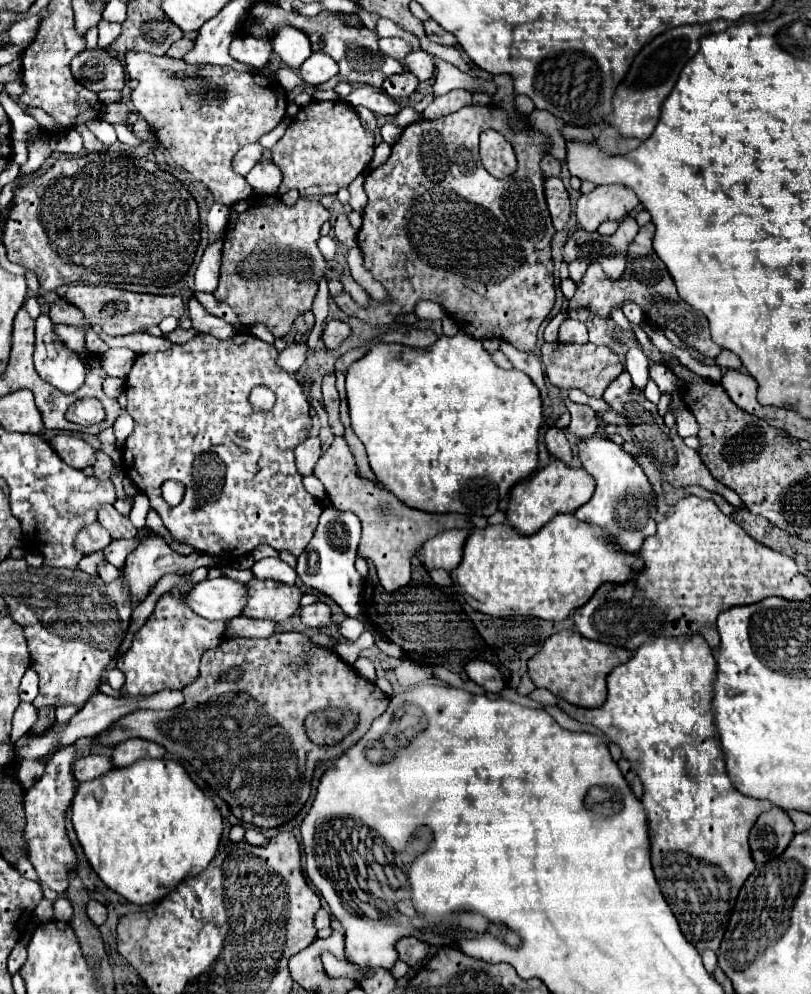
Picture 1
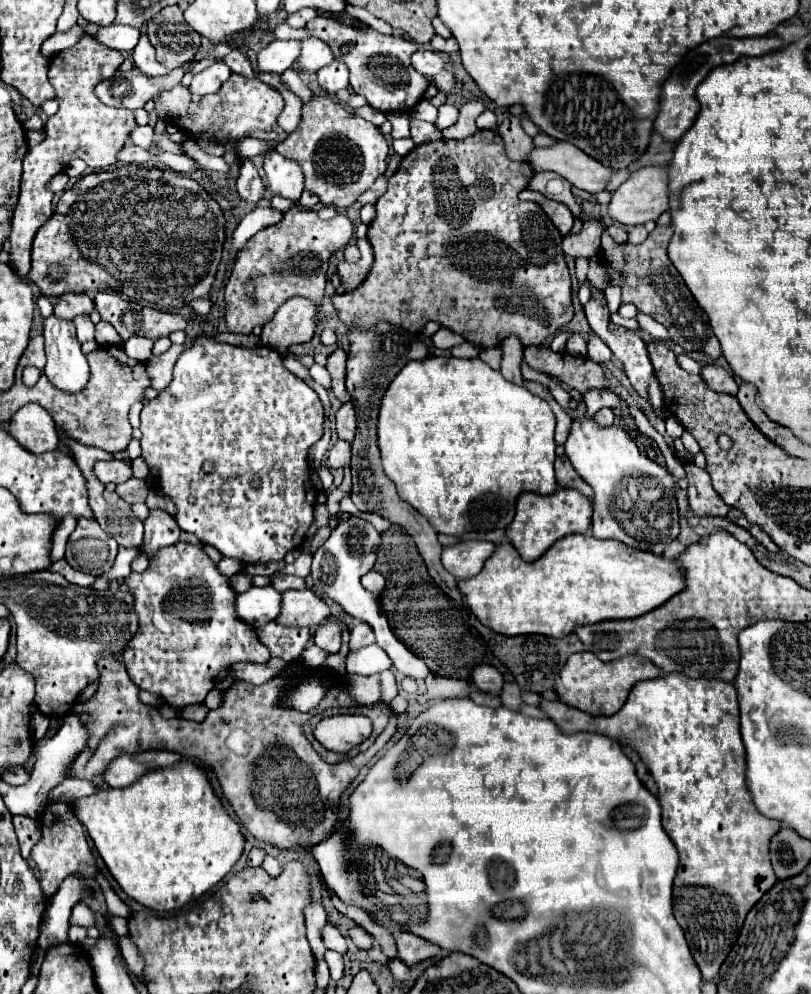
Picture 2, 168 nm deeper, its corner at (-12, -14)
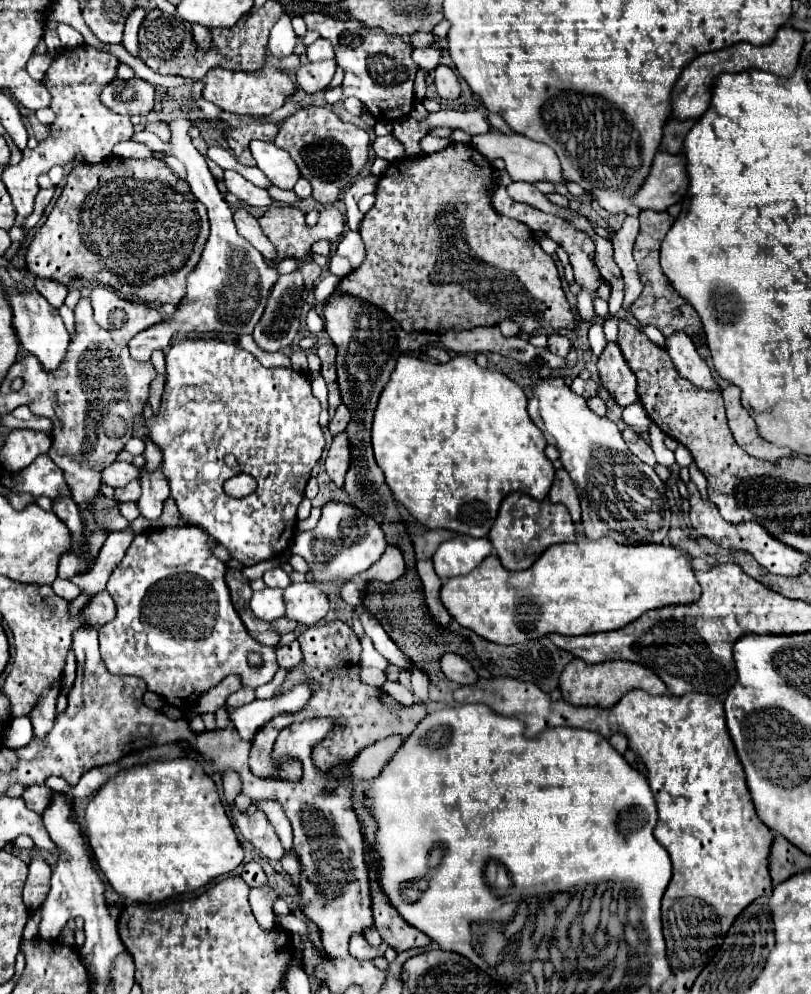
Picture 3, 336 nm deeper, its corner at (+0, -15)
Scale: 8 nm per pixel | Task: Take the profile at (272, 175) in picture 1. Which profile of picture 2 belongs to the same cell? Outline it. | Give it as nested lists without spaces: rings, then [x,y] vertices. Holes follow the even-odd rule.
[[[275,150],[267,152],[265,156],[265,176],[267,176],[267,188],[283,198],[299,200],[303,192],[303,172],[297,166],[297,162],[291,162],[277,154]]]

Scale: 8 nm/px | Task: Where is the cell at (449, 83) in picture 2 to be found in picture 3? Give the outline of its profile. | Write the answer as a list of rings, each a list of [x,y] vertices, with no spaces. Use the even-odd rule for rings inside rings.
[[[439,65],[435,69],[435,87],[441,99],[457,99],[461,95],[461,87],[459,87],[459,79],[455,75],[455,71],[447,65]]]

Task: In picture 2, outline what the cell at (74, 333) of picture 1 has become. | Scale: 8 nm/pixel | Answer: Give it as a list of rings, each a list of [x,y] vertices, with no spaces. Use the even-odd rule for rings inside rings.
[[[75,318],[75,328],[77,328],[77,340],[89,342],[93,340],[93,332],[95,332],[95,324],[89,318]]]

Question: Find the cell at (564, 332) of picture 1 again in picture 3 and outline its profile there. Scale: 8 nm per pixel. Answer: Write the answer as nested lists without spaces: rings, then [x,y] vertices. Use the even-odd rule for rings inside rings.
[[[553,333],[553,335],[547,337],[547,349],[553,351],[555,355],[559,355],[559,357],[565,357],[569,353],[569,349],[571,349],[571,343],[569,343],[567,337]]]

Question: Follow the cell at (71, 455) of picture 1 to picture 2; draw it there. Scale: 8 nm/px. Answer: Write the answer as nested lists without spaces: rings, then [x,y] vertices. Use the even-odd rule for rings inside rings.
[[[111,460],[111,462],[97,462],[93,466],[93,474],[103,482],[103,484],[119,484],[125,482],[127,478],[131,478],[131,466],[123,464],[121,460]]]

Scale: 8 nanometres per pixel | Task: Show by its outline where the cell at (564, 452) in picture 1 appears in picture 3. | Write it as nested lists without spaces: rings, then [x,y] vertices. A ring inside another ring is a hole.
[[[557,469],[555,483],[549,491],[549,501],[551,503],[563,503],[569,509],[569,515],[575,525],[581,523],[581,509],[579,509],[579,497],[575,491],[575,485],[565,469]]]

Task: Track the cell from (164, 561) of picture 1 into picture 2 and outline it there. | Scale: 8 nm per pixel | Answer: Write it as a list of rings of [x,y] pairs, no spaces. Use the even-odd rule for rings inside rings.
[[[151,510],[149,518],[145,520],[145,540],[143,540],[143,552],[149,560],[155,558],[155,554],[167,546],[173,546],[181,538],[181,530],[171,514],[163,510]]]

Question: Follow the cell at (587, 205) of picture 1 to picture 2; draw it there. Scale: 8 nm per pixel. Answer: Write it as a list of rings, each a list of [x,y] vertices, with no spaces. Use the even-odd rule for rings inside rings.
[[[645,166],[639,168],[627,182],[623,182],[615,192],[607,206],[607,218],[619,222],[627,228],[645,224],[649,220],[657,220],[659,214],[667,210],[667,170],[665,166]]]

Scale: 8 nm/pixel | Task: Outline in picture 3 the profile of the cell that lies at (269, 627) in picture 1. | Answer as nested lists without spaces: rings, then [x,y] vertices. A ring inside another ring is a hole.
[[[277,619],[277,621],[273,621],[271,623],[273,625],[273,629],[275,631],[279,631],[279,635],[285,635],[285,633],[291,633],[291,631],[295,631],[295,627],[297,627],[297,621],[291,621],[291,619]]]

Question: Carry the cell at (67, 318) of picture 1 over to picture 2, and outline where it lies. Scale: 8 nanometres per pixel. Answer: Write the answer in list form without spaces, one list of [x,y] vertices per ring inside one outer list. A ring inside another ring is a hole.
[[[65,294],[55,304],[55,316],[61,320],[73,320],[75,316],[91,316],[95,304],[85,294]]]

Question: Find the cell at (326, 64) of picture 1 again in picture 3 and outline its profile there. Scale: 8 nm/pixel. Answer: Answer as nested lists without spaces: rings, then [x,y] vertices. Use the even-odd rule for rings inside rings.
[[[335,61],[305,63],[297,69],[297,85],[307,93],[323,91],[329,87],[333,75],[335,75]]]

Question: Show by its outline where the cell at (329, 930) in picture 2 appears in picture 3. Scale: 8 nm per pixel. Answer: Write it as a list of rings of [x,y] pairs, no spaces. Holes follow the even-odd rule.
[[[289,913],[289,915],[283,915],[283,917],[275,917],[275,925],[279,927],[279,929],[285,929],[285,931],[289,931],[289,933],[299,933],[299,935],[309,935],[309,929],[307,929],[307,925],[305,925],[305,921],[301,921],[301,919],[297,919],[293,913]]]

